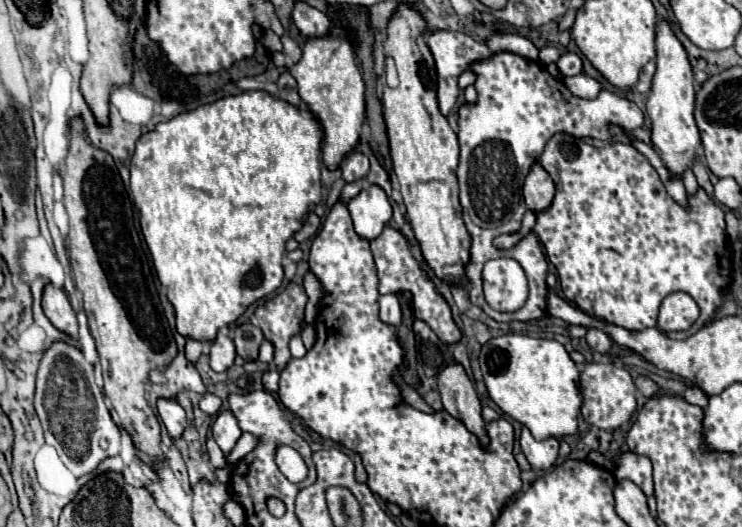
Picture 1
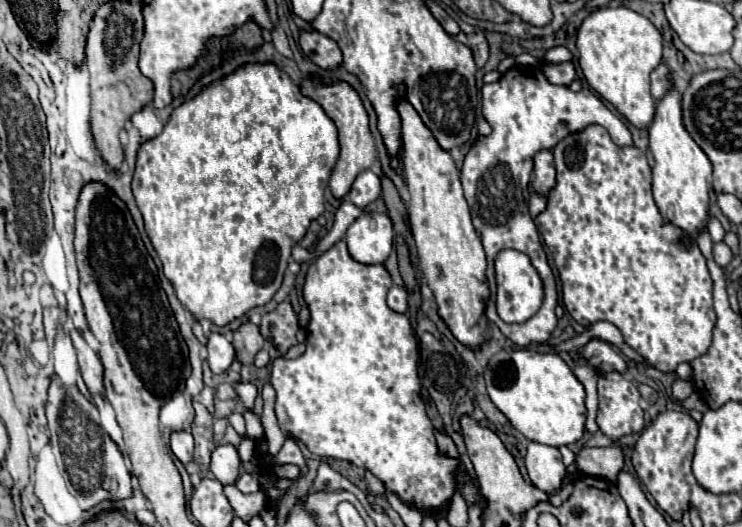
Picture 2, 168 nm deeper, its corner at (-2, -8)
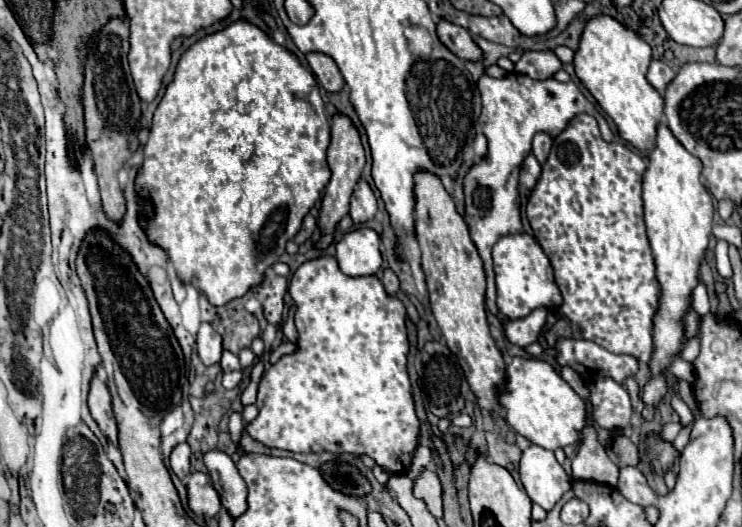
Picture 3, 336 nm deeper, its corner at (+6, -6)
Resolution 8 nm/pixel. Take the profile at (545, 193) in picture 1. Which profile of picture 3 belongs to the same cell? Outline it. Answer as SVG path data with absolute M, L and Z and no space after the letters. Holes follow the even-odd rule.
M537 132L535 134L535 138L533 138L533 154L537 156L537 160L541 164L545 164L547 154L551 150L551 144L553 144L553 138L549 134L545 134L545 132Z

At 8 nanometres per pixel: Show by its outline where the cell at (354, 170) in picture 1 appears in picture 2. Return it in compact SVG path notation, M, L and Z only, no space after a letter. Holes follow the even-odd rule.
M365 170L365 172L361 172L355 178L355 182L353 182L347 198L353 204L357 204L359 208L365 208L369 202L373 202L375 198L379 198L379 192L381 192L381 180L379 180L379 176L373 174L371 170Z

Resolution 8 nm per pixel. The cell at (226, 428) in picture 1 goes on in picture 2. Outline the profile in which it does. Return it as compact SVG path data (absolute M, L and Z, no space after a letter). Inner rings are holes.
M233 444L217 446L211 454L211 472L223 484L235 484L239 474L239 454Z

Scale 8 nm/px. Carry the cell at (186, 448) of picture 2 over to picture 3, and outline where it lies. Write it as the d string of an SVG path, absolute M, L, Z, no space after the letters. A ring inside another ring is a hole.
M179 444L171 452L171 468L173 468L173 472L177 474L179 480L183 480L189 474L189 466L191 466L189 458L191 458L191 452L189 452L187 444Z

